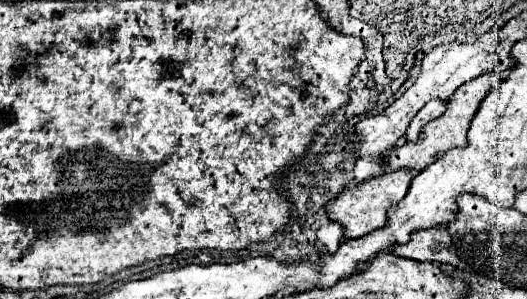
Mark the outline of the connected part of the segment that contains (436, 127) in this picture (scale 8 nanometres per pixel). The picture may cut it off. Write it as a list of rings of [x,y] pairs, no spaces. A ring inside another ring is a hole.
[[[486,73],[486,75],[480,75],[480,77],[464,83],[462,87],[458,87],[452,93],[452,97],[448,99],[448,107],[446,107],[444,115],[426,123],[418,141],[406,141],[404,145],[394,147],[388,153],[388,157],[384,159],[384,171],[386,173],[396,171],[396,169],[422,171],[434,159],[438,159],[438,155],[442,155],[442,151],[448,151],[450,147],[464,147],[466,145],[466,133],[468,133],[468,127],[470,127],[470,119],[474,117],[474,111],[478,111],[478,103],[484,99],[484,95],[490,89],[490,83],[494,83],[494,79],[502,79],[502,75],[500,73]]]

